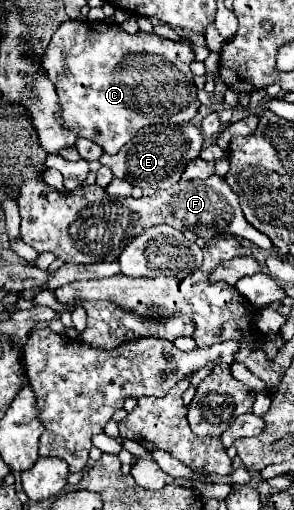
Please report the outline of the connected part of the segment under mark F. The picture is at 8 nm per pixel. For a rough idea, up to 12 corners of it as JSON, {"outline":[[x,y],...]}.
{"outline":[[218,174],[142,198],[26,180],[22,240],[118,260],[156,224],[274,250]]}

